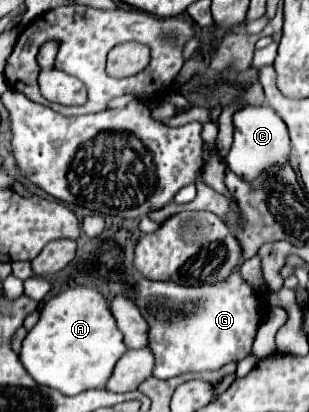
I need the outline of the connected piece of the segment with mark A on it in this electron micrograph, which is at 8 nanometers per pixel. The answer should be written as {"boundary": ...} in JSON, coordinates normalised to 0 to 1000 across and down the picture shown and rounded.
{"boundary":[[[223,699],[178,723],[165,723],[139,752],[126,782],[107,791],[107,801],[81,816],[74,845],[68,845],[68,879],[81,898],[113,917],[113,927],[139,937],[172,937],[197,956],[236,961],[262,956],[294,942],[340,942],[346,922],[366,908],[366,893],[379,874],[411,854],[411,840],[398,830],[398,811],[379,796],[372,772],[359,767],[353,733],[294,699]]]}

